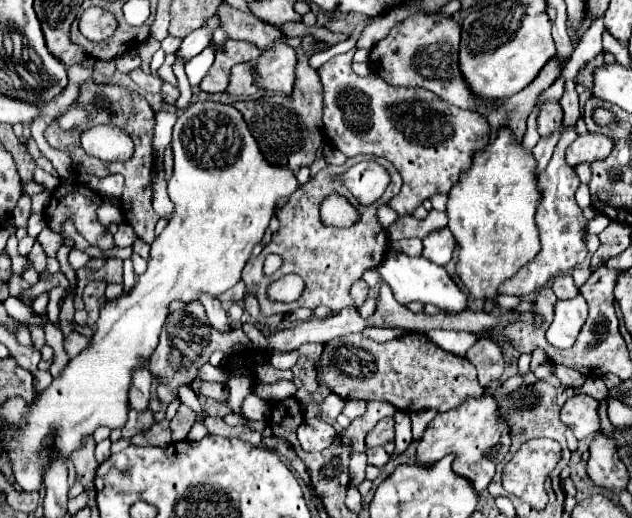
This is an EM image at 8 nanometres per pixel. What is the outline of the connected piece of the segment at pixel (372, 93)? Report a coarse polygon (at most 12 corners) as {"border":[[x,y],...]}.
{"border":[[318,68],[326,138],[386,158],[412,214],[490,140],[478,112],[350,68]]}

